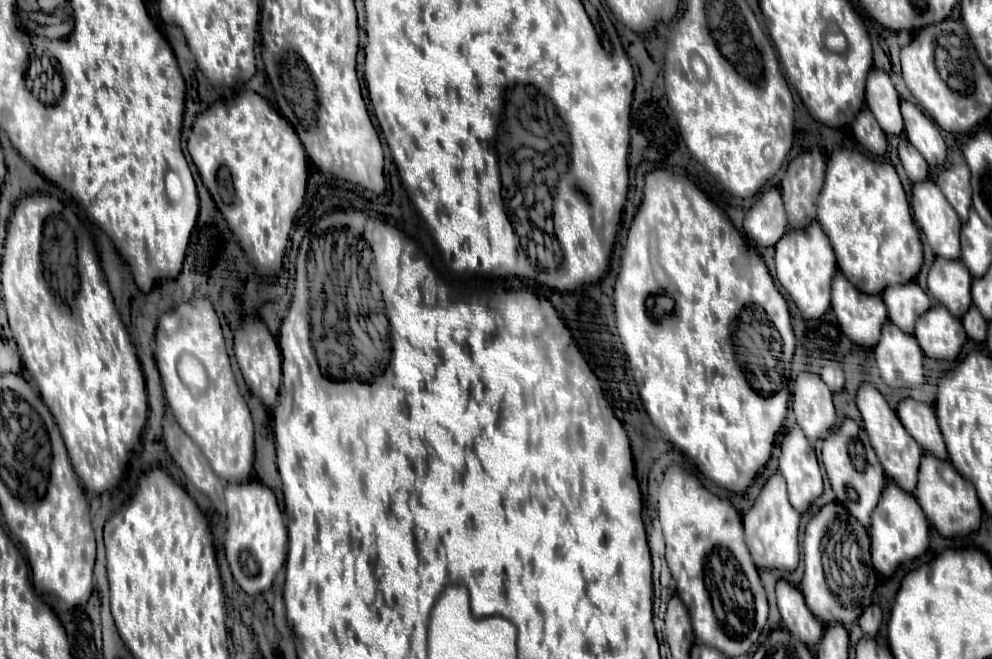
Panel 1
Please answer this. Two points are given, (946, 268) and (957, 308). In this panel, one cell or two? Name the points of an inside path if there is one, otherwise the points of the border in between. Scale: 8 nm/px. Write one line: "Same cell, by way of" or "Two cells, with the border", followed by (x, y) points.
Same cell, by way of (951, 297)

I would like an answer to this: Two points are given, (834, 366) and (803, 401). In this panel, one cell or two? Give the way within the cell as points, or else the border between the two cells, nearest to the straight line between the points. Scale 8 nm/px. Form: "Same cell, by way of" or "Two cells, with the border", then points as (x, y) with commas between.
Two cells, with the border (818, 371), (820, 377), (822, 377), (822, 379), (824, 380), (824, 383), (826, 383), (826, 385), (830, 388), (830, 391), (834, 395)

